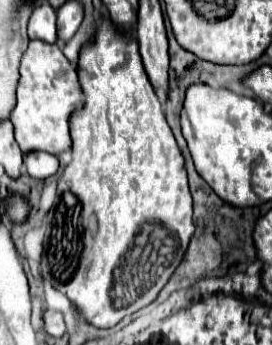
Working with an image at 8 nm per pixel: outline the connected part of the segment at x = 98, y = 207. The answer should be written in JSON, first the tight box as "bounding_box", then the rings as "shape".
{"bounding_box":[42,18,194,328],"shape":[[[100,18],[94,44],[86,44],[78,60],[78,78],[84,90],[84,106],[70,120],[72,162],[66,166],[56,192],[54,208],[46,216],[46,236],[42,254],[42,278],[58,292],[68,296],[84,314],[84,320],[94,328],[112,328],[122,320],[122,310],[116,310],[110,298],[114,268],[132,246],[142,224],[160,224],[174,232],[180,240],[178,254],[188,250],[194,234],[192,196],[184,168],[184,156],[174,140],[174,134],[162,114],[162,104],[144,72],[138,42],[132,36],[120,34],[108,18]]]}

